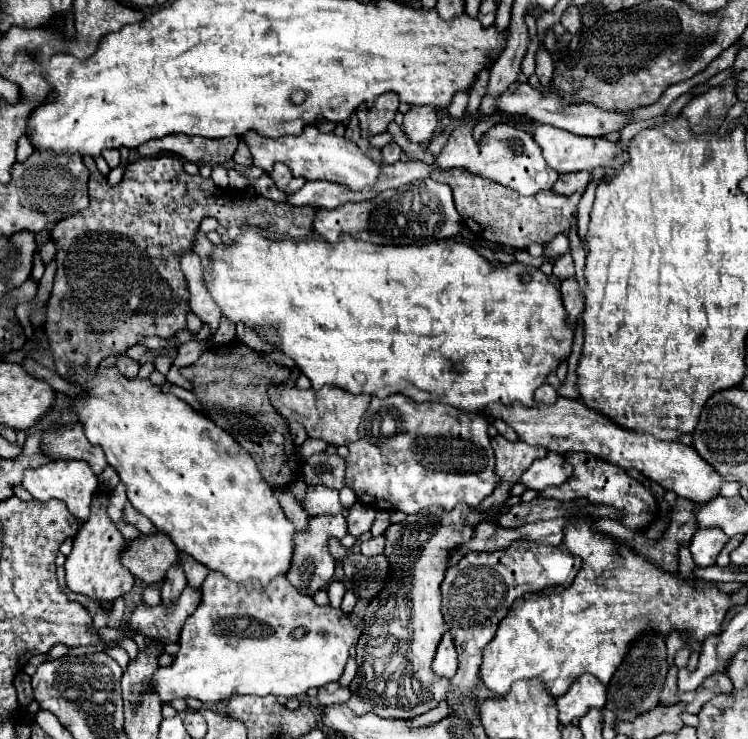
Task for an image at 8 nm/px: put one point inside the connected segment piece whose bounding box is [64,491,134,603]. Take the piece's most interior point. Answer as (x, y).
(93, 568)

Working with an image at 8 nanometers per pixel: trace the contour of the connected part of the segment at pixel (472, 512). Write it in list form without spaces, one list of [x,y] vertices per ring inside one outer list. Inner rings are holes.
[[[502,435],[492,439],[492,449],[496,453],[494,473],[500,477],[500,483],[480,507],[470,509],[468,505],[456,505],[452,511],[428,507],[408,515],[398,525],[388,525],[384,531],[384,555],[390,561],[390,581],[386,581],[382,593],[366,605],[364,631],[356,645],[358,671],[350,683],[352,697],[348,701],[348,707],[356,715],[374,713],[386,719],[412,719],[434,709],[438,703],[448,701],[450,679],[438,677],[431,665],[442,635],[448,631],[440,611],[440,585],[448,569],[450,553],[454,553],[458,545],[470,541],[474,525],[488,521],[488,511],[506,503],[512,485],[520,481],[532,461],[546,457],[548,453],[542,447],[526,445],[524,441],[512,443]]]

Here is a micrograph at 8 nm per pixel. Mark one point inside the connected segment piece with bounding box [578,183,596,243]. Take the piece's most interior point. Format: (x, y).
(585, 205)

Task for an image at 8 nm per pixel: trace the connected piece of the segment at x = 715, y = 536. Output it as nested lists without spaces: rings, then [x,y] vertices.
[[[698,529],[690,543],[690,551],[696,565],[698,567],[714,565],[716,557],[720,555],[728,541],[730,539],[726,537],[726,533],[722,533],[722,529]]]

